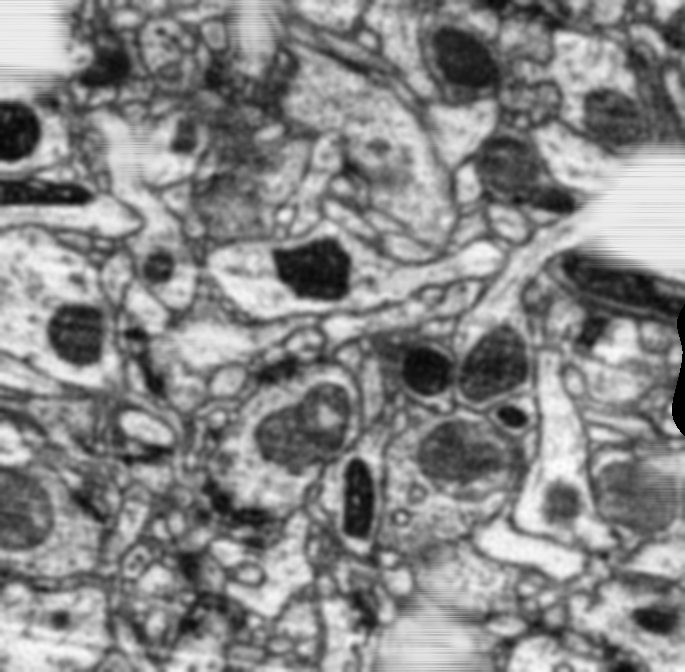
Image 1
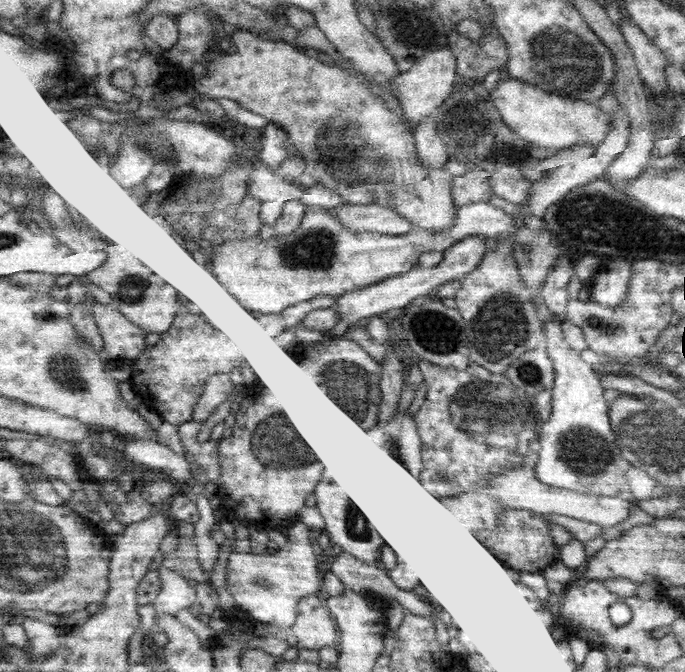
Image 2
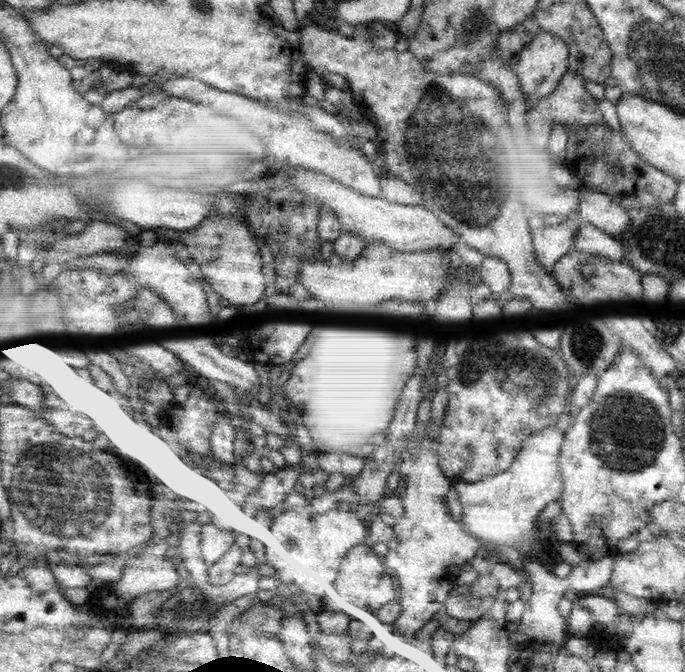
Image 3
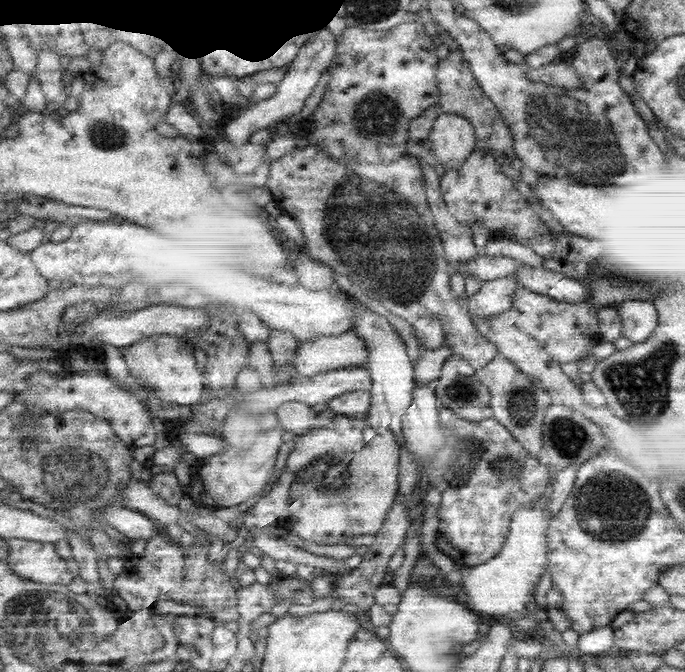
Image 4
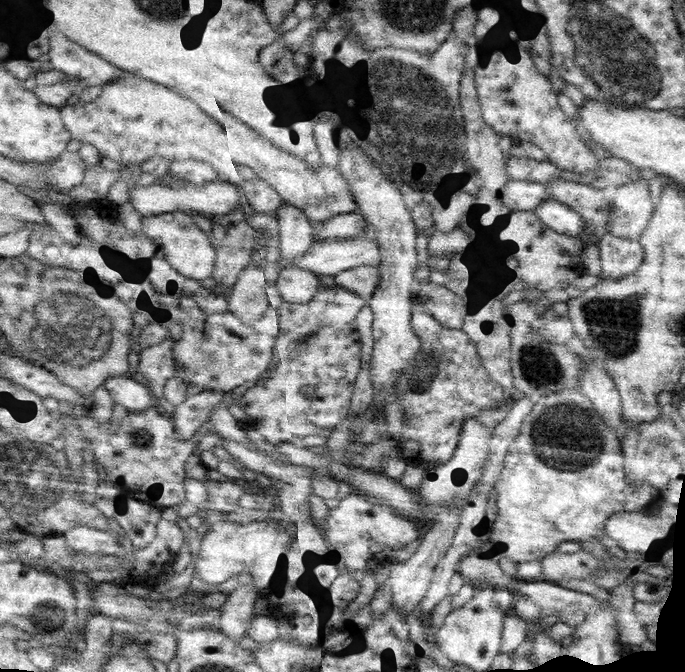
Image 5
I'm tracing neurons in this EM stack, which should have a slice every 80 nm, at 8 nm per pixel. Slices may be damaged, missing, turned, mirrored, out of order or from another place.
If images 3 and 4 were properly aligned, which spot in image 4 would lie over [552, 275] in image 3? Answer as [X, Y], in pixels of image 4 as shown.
[484, 335]

